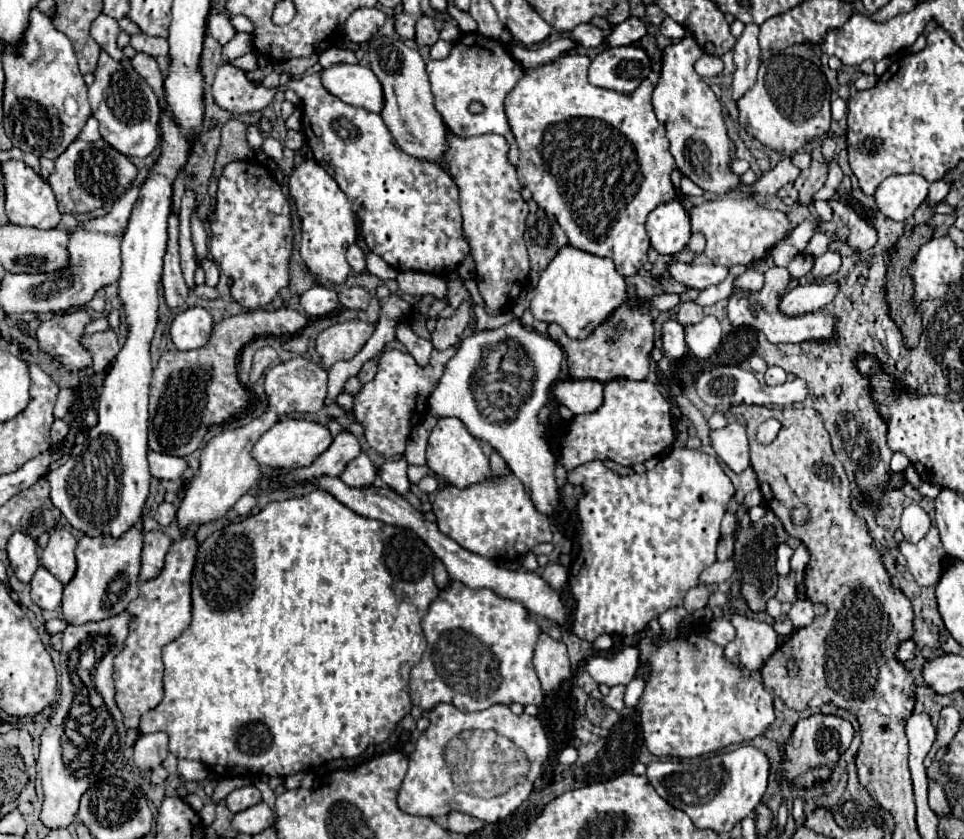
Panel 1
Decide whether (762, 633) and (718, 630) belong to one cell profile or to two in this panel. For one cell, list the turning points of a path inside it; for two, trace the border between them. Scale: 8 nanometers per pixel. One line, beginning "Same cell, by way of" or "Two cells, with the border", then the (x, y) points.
Two cells, with the border (723, 618), (728, 619), (731, 622), (731, 625), (733, 625), (733, 627), (736, 629), (736, 637), (734, 638), (734, 641), (731, 641), (724, 648)

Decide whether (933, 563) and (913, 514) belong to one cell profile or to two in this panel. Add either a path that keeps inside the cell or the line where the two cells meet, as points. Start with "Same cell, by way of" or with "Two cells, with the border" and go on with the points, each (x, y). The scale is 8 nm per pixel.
Two cells, with the border (905, 541), (914, 544), (918, 543), (929, 532), (929, 529), (932, 526)

